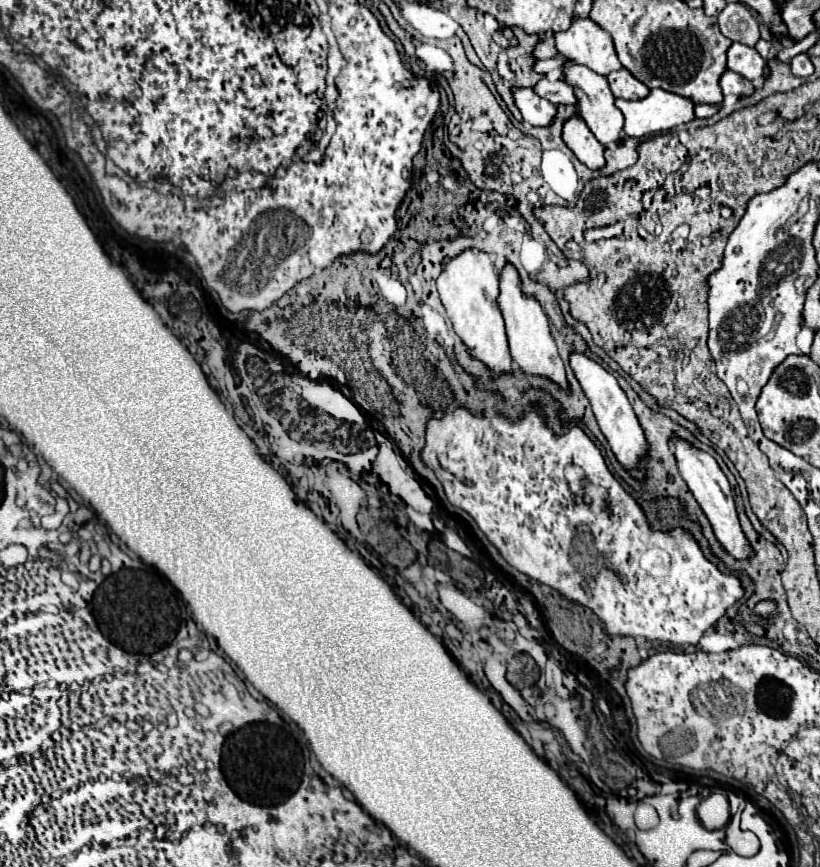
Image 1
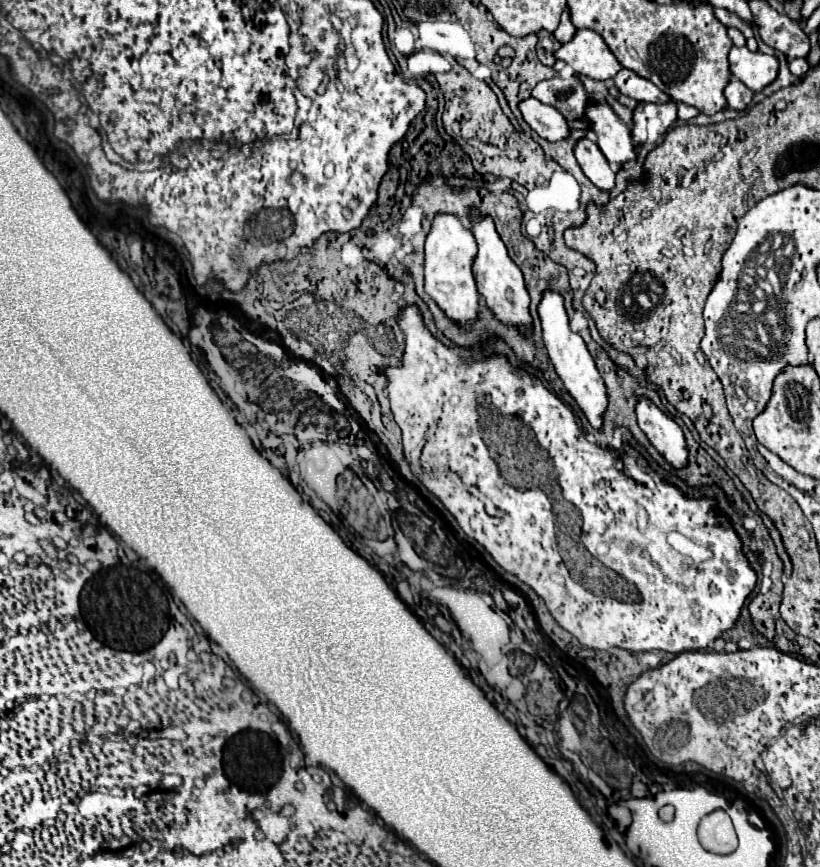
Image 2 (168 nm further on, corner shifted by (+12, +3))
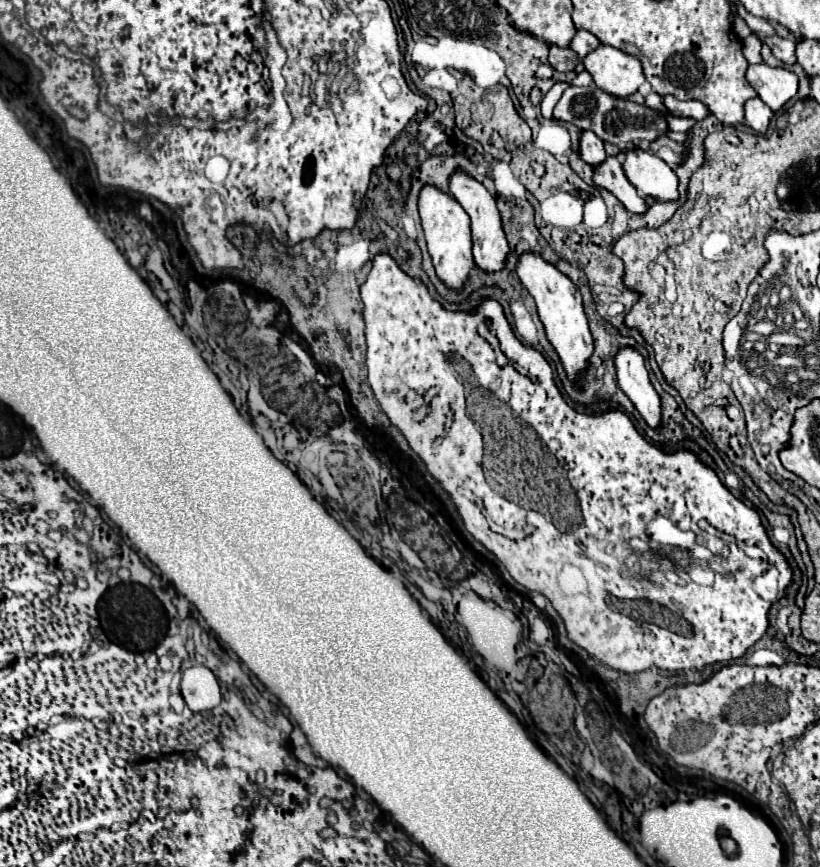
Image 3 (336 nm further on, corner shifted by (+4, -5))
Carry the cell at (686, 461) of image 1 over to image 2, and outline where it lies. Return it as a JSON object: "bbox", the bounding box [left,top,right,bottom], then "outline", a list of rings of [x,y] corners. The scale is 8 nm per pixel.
{"bbox":[636,397,690,471],"outline":[[[640,397],[640,403],[636,405],[636,417],[638,417],[640,429],[654,445],[654,449],[666,459],[666,463],[676,471],[686,469],[690,453],[688,453],[688,445],[680,425],[674,419],[666,417],[646,397]]]}

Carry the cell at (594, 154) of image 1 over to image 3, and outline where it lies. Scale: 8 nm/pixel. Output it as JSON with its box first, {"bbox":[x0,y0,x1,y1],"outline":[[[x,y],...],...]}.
{"bbox":[594,157,648,215],"outline":[[[608,157],[600,167],[596,167],[594,183],[598,187],[608,189],[618,201],[622,201],[622,205],[628,211],[632,211],[636,215],[644,215],[648,211],[646,199],[642,195],[638,195],[636,187],[628,181],[628,177],[624,177],[622,163],[616,157]]]}

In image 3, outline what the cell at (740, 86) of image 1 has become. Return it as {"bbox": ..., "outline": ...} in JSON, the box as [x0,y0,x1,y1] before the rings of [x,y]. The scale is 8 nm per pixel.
{"bbox":[746,99,772,133],"outline":[[[750,99],[746,103],[746,125],[752,127],[756,133],[766,133],[768,131],[768,125],[770,125],[770,119],[772,119],[772,109],[760,99]]]}

